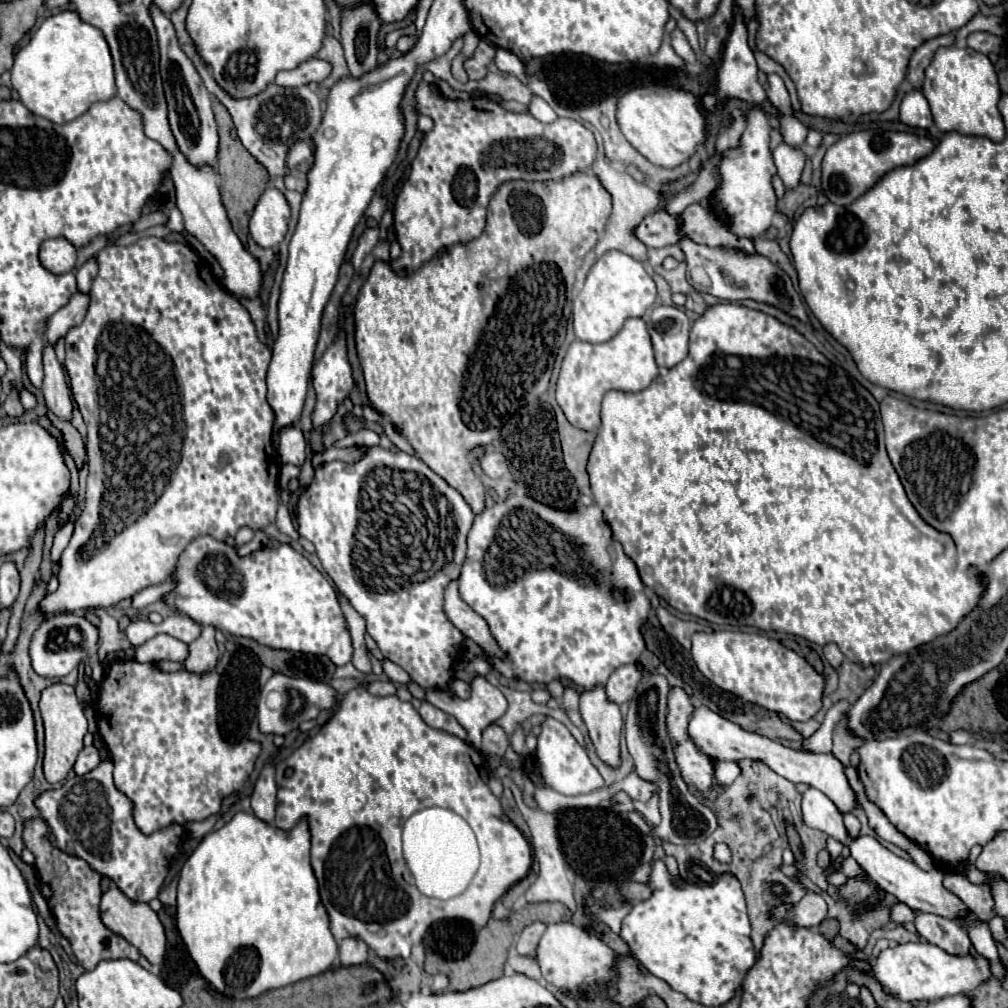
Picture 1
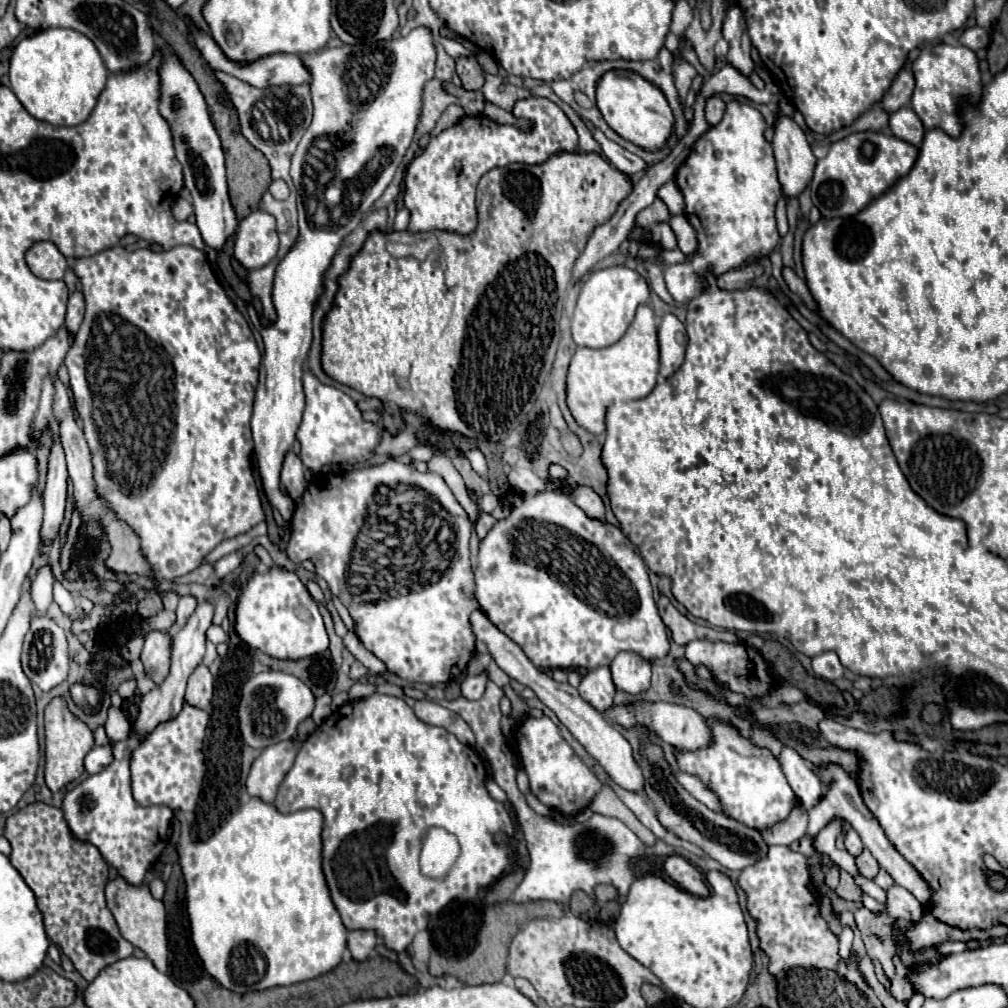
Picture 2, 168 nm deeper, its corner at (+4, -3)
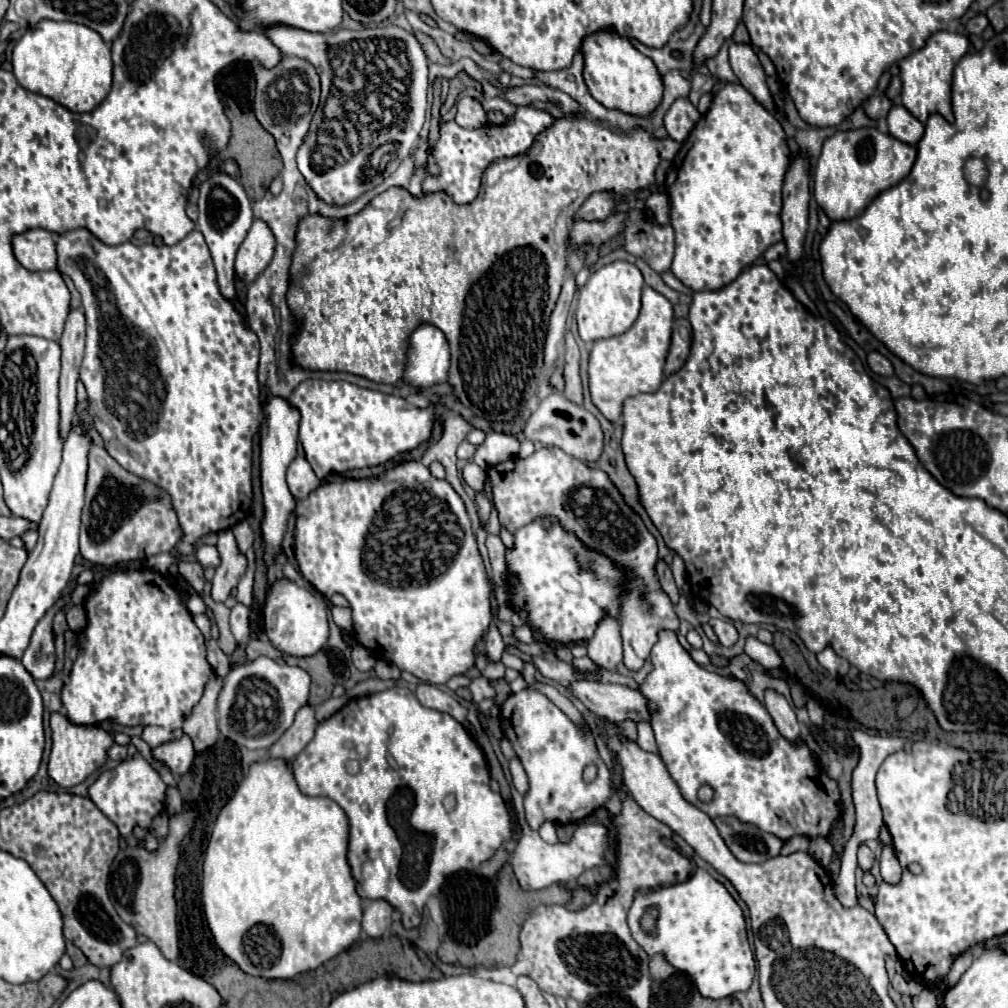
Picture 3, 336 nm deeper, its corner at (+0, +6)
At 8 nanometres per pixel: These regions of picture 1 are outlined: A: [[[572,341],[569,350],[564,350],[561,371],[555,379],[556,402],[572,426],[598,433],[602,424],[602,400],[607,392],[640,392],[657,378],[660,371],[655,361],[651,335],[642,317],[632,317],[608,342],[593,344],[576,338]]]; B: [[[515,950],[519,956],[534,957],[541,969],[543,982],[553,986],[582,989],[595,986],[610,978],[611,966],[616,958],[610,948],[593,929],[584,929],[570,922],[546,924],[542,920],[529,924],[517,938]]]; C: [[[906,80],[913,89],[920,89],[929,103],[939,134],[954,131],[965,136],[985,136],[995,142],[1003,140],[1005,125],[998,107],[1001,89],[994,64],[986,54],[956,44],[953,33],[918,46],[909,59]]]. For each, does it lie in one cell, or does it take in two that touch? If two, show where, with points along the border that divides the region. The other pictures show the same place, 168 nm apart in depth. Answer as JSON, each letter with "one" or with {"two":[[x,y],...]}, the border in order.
{"A":"one","B":{"two":[[548,925],[539,938],[534,957]]},"C":{"two":[[955,43],[942,45],[934,53],[923,72],[920,88]]}}

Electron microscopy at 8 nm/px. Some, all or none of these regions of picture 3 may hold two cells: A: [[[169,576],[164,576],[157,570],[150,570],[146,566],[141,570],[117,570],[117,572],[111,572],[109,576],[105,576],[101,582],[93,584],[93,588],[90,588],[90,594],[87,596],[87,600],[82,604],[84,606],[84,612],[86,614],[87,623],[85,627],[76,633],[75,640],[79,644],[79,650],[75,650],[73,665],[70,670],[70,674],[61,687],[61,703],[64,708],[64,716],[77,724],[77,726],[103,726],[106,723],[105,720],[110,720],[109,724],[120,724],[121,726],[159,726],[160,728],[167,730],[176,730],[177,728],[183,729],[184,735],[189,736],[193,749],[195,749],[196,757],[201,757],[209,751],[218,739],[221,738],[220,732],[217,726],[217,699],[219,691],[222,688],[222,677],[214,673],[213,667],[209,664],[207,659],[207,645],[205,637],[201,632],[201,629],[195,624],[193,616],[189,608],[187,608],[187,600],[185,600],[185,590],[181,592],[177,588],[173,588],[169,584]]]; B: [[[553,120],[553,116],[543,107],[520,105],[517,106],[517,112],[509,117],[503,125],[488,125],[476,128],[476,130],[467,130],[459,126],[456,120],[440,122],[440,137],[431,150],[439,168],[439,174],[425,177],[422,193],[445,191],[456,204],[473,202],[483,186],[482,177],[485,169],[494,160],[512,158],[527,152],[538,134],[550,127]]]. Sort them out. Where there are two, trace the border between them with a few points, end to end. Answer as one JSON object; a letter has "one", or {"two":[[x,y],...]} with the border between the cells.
{"A":{"two":[[214,674],[206,681],[201,697],[192,708],[192,712],[182,722],[182,727]]},"B":"one"}

